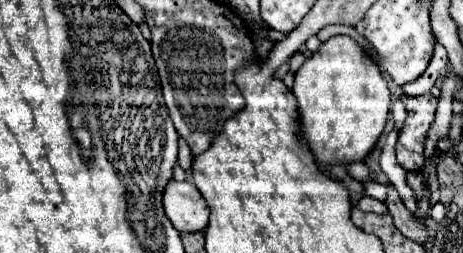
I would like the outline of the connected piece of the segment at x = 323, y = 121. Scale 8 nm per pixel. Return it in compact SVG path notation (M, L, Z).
M350 36L326 40L296 72L294 88L300 112L300 132L320 164L348 164L364 160L380 138L388 110L390 90L370 54Z

